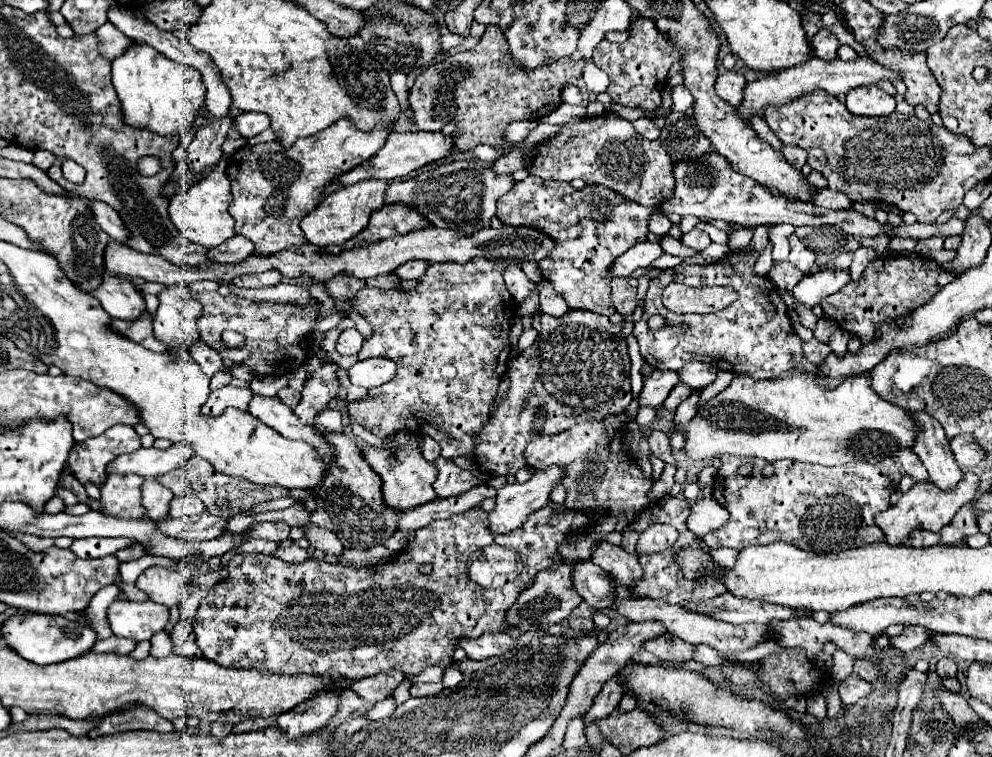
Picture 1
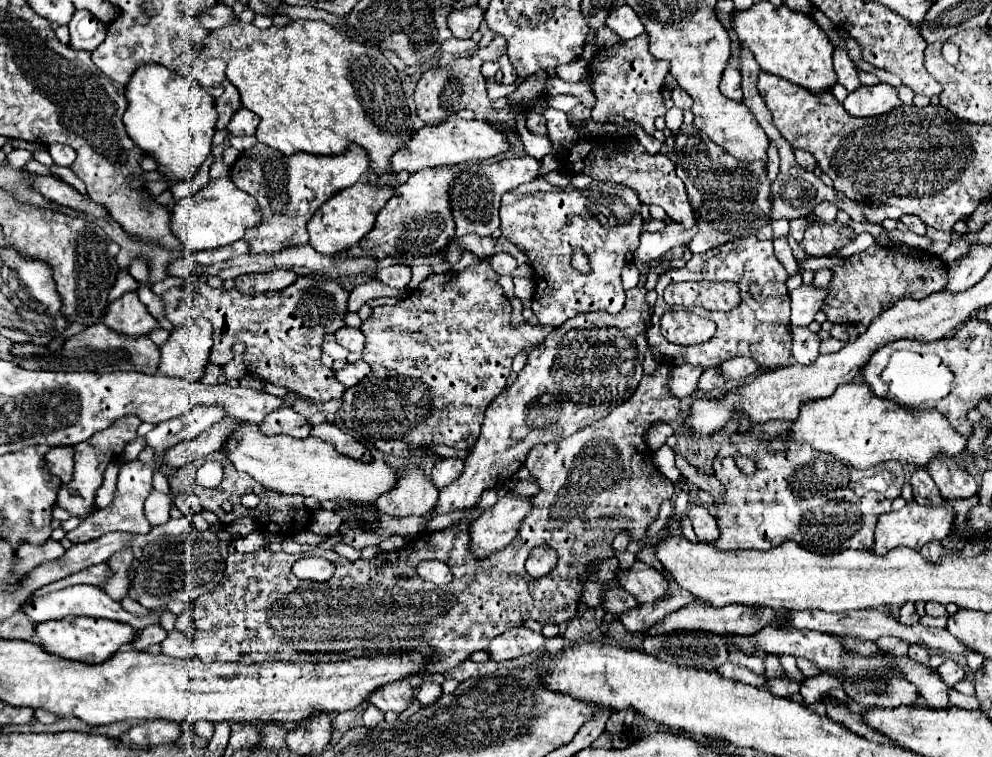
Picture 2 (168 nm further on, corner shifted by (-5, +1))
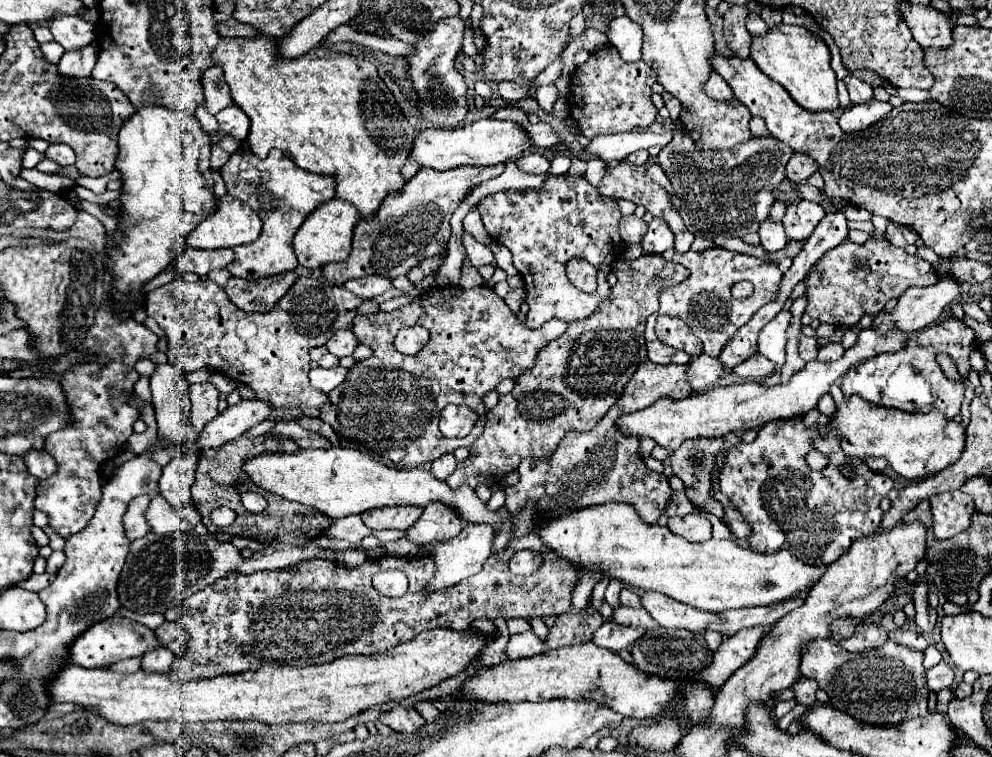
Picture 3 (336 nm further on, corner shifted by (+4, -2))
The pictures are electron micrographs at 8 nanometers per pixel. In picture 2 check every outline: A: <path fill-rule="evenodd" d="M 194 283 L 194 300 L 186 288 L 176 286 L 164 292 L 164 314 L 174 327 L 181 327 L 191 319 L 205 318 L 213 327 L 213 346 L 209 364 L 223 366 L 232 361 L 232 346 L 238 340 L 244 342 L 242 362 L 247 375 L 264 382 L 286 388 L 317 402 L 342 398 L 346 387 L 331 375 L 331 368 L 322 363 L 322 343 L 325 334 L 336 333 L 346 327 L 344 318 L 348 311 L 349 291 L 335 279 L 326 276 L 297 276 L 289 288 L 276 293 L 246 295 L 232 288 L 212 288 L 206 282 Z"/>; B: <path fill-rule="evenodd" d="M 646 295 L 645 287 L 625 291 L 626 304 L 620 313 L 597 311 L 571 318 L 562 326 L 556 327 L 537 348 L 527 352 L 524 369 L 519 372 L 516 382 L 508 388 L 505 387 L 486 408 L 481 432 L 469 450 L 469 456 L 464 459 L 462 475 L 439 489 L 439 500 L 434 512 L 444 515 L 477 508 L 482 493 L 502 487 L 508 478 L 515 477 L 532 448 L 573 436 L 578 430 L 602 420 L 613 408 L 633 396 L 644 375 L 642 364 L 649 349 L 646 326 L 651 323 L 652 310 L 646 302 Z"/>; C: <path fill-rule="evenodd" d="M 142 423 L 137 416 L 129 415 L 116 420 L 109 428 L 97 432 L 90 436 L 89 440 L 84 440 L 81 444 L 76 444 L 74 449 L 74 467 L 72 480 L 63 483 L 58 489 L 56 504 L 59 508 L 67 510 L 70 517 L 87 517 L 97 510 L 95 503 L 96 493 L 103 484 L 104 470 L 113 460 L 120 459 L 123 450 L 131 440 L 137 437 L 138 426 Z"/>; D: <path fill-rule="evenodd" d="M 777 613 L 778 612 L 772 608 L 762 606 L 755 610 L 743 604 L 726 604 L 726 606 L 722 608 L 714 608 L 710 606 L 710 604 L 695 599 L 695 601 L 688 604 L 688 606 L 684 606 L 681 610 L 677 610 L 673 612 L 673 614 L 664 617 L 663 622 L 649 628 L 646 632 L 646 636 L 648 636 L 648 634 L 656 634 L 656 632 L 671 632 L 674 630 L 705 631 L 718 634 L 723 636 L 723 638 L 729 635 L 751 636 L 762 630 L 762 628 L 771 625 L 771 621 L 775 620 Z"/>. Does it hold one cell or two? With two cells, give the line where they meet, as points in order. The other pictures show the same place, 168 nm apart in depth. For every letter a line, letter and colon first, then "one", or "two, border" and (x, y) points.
A: one
B: one
C: one
D: one

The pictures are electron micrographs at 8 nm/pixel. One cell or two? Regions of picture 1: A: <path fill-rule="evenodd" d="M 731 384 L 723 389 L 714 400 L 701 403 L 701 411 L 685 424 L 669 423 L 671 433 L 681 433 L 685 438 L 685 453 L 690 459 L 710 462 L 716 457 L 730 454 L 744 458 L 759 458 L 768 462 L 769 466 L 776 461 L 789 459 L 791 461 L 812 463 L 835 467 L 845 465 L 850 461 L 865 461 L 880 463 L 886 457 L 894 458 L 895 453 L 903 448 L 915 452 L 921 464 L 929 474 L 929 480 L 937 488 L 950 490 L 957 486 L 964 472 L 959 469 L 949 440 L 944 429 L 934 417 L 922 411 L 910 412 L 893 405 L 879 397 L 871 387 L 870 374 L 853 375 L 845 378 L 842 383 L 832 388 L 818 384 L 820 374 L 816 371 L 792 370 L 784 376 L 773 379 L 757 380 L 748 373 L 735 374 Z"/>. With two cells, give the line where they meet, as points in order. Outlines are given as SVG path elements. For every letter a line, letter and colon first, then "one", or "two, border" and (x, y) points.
A: two, border (910, 412), (909, 414), (918, 430), (910, 447)

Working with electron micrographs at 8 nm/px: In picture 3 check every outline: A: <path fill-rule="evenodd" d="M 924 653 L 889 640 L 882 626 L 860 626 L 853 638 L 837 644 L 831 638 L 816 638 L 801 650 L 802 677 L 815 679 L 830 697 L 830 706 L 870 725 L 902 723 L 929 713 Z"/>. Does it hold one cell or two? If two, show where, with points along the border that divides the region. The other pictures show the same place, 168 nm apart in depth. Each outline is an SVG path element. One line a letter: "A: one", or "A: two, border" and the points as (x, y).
A: two, border (888, 640), (881, 646), (857, 652), (851, 652), (843, 646), (839, 646)

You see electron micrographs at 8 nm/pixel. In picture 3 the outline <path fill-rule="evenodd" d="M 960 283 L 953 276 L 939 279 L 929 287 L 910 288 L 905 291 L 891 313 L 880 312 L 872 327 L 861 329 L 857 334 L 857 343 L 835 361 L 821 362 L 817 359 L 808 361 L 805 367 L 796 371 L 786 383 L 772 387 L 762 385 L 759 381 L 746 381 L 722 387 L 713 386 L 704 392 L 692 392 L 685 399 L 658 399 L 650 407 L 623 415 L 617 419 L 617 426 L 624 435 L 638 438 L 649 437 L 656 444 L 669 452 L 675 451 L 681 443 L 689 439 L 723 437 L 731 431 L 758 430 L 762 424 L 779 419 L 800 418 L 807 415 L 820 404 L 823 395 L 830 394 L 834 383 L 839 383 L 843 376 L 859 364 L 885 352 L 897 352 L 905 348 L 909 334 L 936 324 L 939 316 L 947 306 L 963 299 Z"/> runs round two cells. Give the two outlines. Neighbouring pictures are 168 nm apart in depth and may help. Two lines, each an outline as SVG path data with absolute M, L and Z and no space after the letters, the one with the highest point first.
M947 276L944 279L939 279L937 283L929 287L910 288L898 298L899 301L891 313L880 312L876 314L877 318L874 319L872 330L885 333L897 328L911 334L911 332L917 332L927 326L936 324L939 316L948 305L950 306L952 303L963 299L964 295L962 295L959 286L960 283L953 276Z
M872 327L861 329L857 334L857 343L835 361L821 362L817 359L808 361L805 367L796 371L786 383L772 387L762 385L759 381L746 381L722 387L713 386L704 392L692 392L685 399L658 399L650 407L623 415L617 419L617 426L624 435L635 435L638 438L649 437L656 444L669 452L675 451L681 443L689 439L723 437L731 431L758 430L762 424L779 419L800 418L807 415L820 404L823 395L830 394L834 383L839 383L843 376L859 364L885 352L897 352L905 348L909 333L893 329L885 333L872 330Z

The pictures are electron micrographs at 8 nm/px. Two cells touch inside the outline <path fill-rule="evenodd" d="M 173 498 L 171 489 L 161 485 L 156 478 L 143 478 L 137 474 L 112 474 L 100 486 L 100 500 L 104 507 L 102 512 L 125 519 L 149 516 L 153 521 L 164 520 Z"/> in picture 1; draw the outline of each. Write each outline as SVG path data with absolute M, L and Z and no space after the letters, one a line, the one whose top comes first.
M112 474L100 486L100 500L108 515L125 519L146 516L142 502L143 477L137 474Z
M144 478L142 502L145 506L146 516L149 516L153 521L161 521L167 518L173 498L171 489L161 485L159 481L156 481L156 478Z

